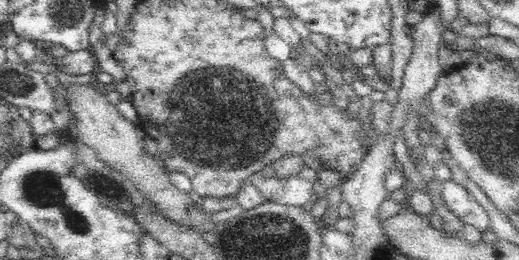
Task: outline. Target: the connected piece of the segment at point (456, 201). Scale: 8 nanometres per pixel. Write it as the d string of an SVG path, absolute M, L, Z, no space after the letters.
M453 180L444 181L441 196L447 209L462 220L464 224L476 227L480 232L490 229L491 220L484 208L476 202L470 192Z

